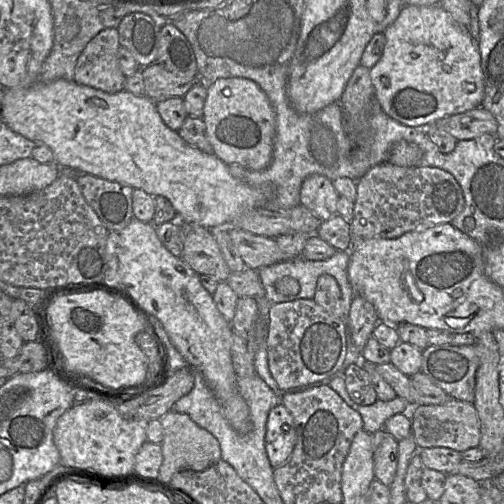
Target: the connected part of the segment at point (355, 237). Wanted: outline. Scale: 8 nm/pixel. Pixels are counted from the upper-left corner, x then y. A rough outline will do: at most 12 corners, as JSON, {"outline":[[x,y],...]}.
{"outline":[[383,162],[356,183],[351,248],[450,223],[460,185]]}

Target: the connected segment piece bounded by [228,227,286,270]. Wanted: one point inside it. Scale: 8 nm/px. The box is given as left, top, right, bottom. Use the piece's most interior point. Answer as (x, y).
(256, 251)

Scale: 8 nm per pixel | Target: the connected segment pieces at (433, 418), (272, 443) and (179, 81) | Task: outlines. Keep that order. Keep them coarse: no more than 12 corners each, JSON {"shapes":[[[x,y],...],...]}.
{"shapes":[[[471,402],[415,405],[418,448],[463,452],[480,444]],[[270,410],[265,449],[273,469],[287,462],[296,441],[293,416]],[[156,63],[140,68],[154,102],[183,97],[198,77],[179,76]]]}

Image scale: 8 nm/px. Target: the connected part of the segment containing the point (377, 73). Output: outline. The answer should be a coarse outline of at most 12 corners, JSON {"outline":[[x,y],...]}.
{"outline":[[404,5],[370,68],[407,126],[481,107],[477,40],[441,6]]}

